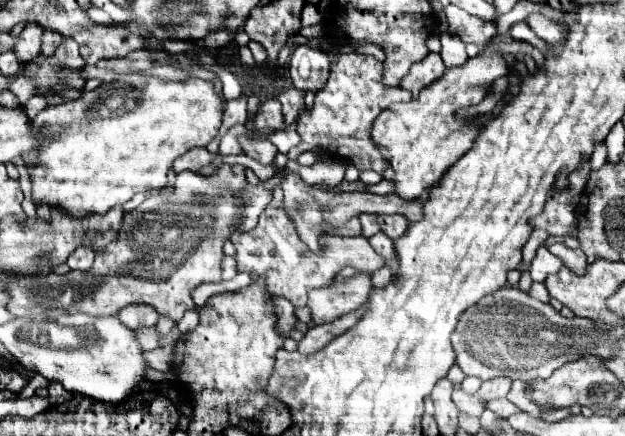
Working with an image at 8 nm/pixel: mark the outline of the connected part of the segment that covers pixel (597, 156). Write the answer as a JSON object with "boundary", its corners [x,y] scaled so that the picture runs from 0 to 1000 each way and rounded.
{"boundary":[[[968,328],[954,330],[944,365],[944,394],[960,388],[971,358],[971,337]]]}

